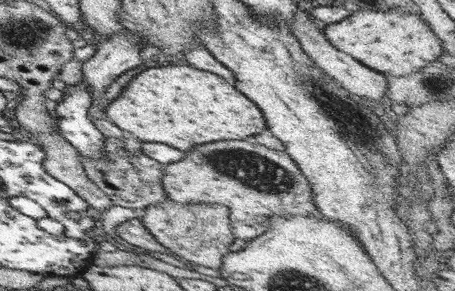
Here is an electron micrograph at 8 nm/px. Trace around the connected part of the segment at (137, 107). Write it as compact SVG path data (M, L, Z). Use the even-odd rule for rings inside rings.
M168 65L168 67L152 67L140 71L136 77L128 81L122 93L107 107L106 116L116 127L128 134L136 135L140 141L166 143L174 149L186 151L192 145L226 141L226 139L251 138L267 129L262 112L244 95L240 95L234 87L228 87L224 79L214 73L200 71L188 65Z

